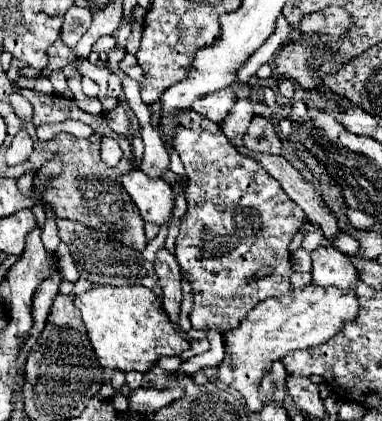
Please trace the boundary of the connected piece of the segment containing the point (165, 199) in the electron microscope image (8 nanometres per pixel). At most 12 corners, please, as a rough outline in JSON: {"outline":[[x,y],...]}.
{"outline":[[140,170],[122,176],[142,218],[170,226],[174,194]]}

